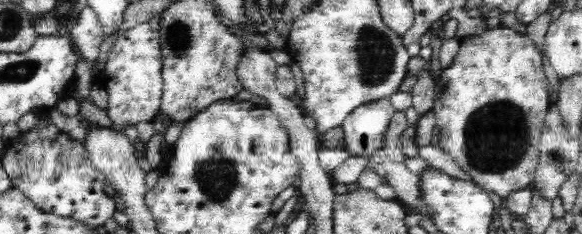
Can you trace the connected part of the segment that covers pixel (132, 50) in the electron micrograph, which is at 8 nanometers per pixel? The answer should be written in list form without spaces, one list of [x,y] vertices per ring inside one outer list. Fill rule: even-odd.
[[[156,18],[127,30],[109,54],[98,82],[109,94],[105,112],[111,119],[109,128],[117,133],[124,134],[127,127],[136,126],[139,122],[151,123],[158,116],[163,89],[159,38],[160,22]]]

